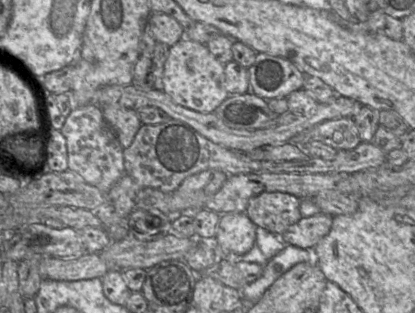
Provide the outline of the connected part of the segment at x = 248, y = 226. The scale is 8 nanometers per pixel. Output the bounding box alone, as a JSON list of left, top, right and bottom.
[213,212,256,255]

